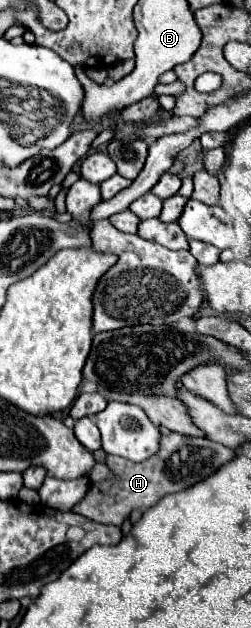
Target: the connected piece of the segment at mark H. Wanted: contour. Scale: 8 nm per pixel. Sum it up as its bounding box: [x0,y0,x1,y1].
[73,433,235,525]

